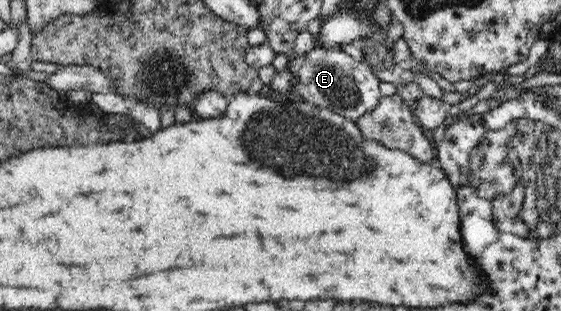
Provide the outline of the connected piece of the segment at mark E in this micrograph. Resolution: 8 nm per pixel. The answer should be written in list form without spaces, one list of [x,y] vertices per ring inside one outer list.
[[[316,47],[303,56],[289,60],[287,69],[297,77],[295,92],[300,94],[305,102],[331,109],[353,121],[367,110],[373,110],[382,96],[379,91],[379,78],[371,66],[363,60],[354,60],[342,50]]]

